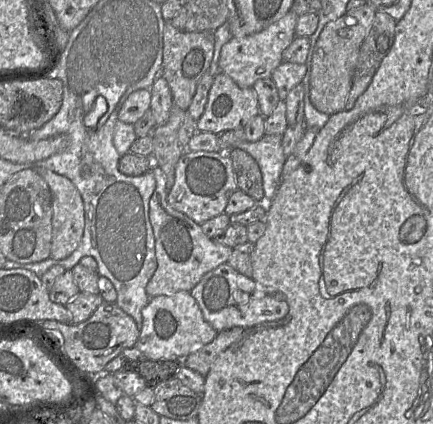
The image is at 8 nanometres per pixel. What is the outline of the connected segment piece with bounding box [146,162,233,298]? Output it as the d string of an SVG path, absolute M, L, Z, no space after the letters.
M153 166L155 190L149 202L149 219L155 237L157 268L146 286L150 298L170 296L179 291L190 292L209 271L227 263L233 248L219 244L207 237L199 224L174 209L167 200L166 176L162 169Z

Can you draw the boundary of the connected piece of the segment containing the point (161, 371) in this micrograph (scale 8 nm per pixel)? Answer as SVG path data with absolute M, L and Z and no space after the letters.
M124 357L121 369L119 371L131 371L141 376L147 386L156 385L175 377L177 370L182 363L174 360L151 360L142 361L129 360Z

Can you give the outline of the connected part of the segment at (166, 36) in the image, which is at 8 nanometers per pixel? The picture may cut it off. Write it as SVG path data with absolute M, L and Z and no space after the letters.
M165 21L163 31L163 62L160 76L163 76L170 87L173 104L187 110L196 91L197 84L208 71L214 52L215 37L213 31L187 32L176 29L170 21Z

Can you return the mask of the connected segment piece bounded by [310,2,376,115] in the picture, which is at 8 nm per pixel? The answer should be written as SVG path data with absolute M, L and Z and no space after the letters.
M367 2L363 6L347 10L343 16L328 22L323 28L314 47L310 75L310 101L318 111L333 115L345 110L360 47L375 13L376 10Z

